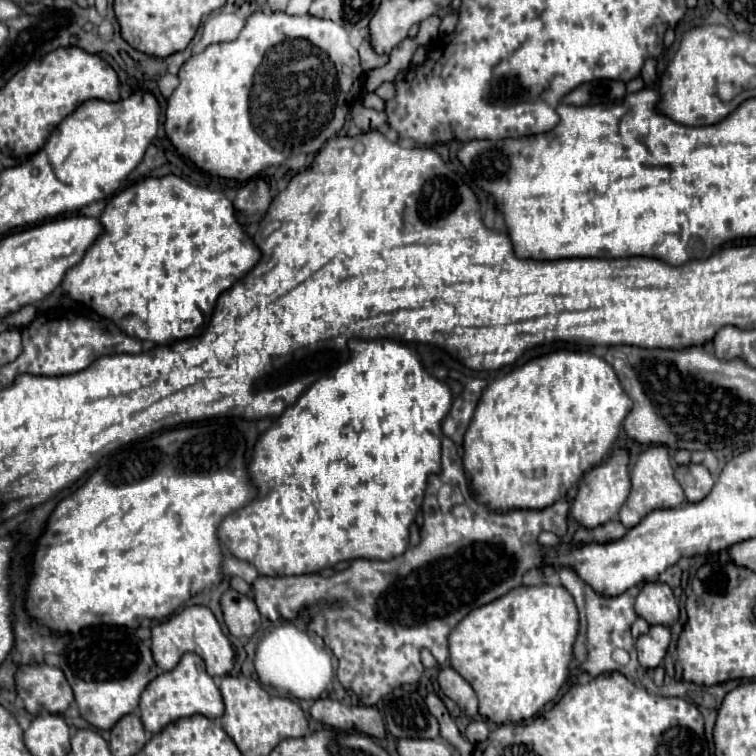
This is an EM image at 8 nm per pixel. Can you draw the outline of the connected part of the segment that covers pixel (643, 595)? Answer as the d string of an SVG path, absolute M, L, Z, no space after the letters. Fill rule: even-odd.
M647 582L635 600L635 612L651 626L673 626L679 620L679 606L667 584Z

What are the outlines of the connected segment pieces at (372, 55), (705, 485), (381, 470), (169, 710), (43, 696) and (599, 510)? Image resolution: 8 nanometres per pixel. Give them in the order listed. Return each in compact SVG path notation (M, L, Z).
M367 38L359 44L359 56L361 56L361 66L363 66L363 68L385 66L385 60L389 60L387 54L377 54Z
M683 464L677 468L675 478L685 492L687 502L703 500L713 488L713 478L703 464Z
M351 340L351 358L341 364L331 374L317 380L311 388L307 388L301 398L285 408L281 414L281 420L273 424L255 444L253 460L249 464L249 474L253 478L253 484L259 490L259 496L249 502L247 506L235 510L229 514L221 526L219 526L219 540L227 550L249 564L253 564L263 576L293 576L293 574L311 574L319 572L327 566L335 566L341 560L355 560L355 558L367 558L367 560L391 560L393 556L401 556L407 550L409 544L409 528L417 516L419 504L423 502L427 480L433 474L441 472L441 422L447 416L451 408L451 388L433 378L421 364L421 358L415 350L393 342L393 340Z
M187 652L185 656L181 656L179 664L173 670L159 674L155 680L151 680L145 686L145 692L141 692L141 700L139 700L139 716L141 722L145 724L145 730L157 734L173 720L193 714L203 714L207 718L221 718L223 698L213 678L207 674L203 660L197 654Z
M47 664L19 666L15 672L15 688L29 714L51 712L63 714L73 702L73 690L63 672Z
M615 450L611 458L601 464L591 468L585 476L583 482L577 490L577 496L571 504L571 516L585 528L597 528L597 524L605 524L605 520L615 520L619 508L629 496L629 474L627 474L627 464L629 464L629 454L625 450Z

